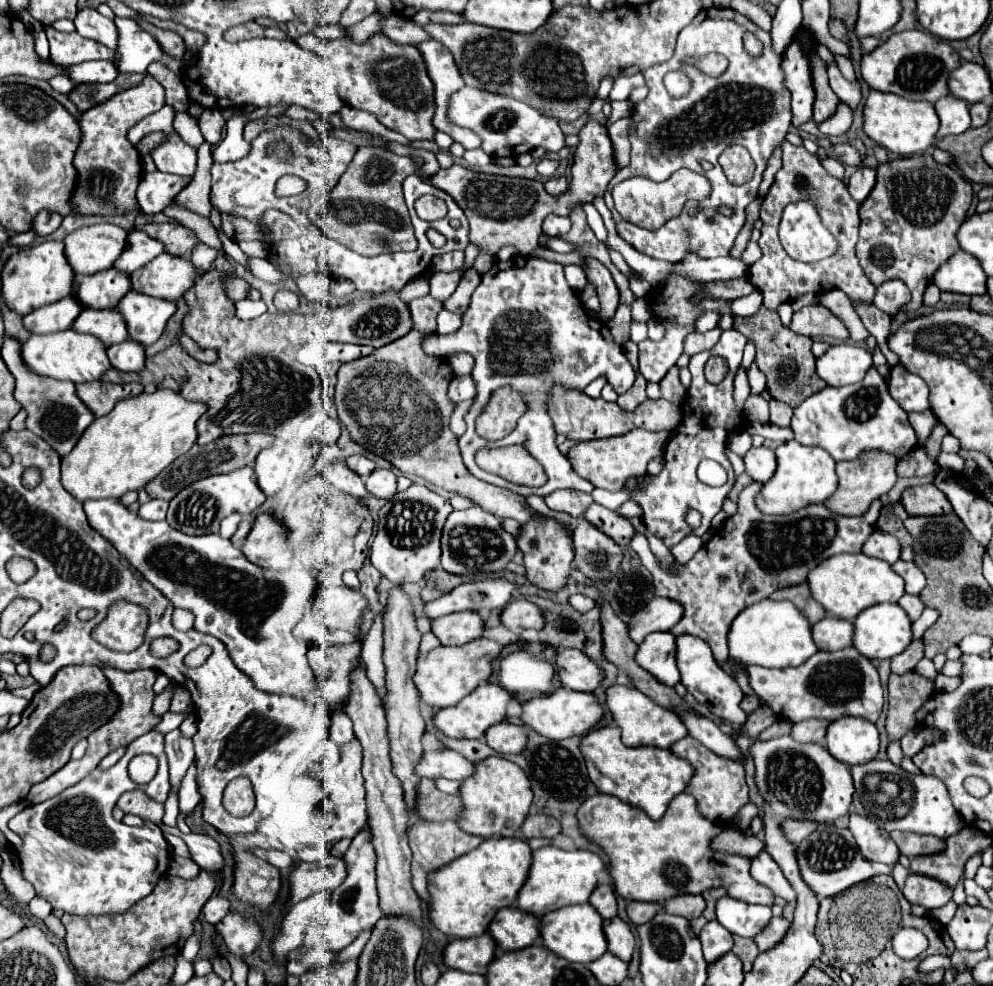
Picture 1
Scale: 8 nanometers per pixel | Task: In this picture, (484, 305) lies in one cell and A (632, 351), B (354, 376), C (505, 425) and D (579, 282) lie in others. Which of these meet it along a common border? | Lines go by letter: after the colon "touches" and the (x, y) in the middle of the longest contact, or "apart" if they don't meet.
A: touches (628, 359)
B: touches (483, 479)
C: touches (485, 407)
D: touches (568, 282)

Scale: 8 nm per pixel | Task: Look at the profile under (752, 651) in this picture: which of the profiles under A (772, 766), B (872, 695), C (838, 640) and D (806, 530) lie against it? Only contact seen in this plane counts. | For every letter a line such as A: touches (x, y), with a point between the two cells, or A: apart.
A: apart
B: touches (783, 667)
C: touches (812, 638)
D: touches (734, 620)

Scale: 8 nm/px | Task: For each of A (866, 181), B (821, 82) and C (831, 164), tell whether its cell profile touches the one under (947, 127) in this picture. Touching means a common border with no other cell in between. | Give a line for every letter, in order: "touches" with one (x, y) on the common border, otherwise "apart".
A: apart
B: apart
C: apart

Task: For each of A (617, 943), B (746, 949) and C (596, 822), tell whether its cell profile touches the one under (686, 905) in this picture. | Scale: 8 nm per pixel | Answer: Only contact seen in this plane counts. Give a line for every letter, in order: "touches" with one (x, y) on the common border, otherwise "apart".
A: apart
B: apart
C: touches (683, 894)

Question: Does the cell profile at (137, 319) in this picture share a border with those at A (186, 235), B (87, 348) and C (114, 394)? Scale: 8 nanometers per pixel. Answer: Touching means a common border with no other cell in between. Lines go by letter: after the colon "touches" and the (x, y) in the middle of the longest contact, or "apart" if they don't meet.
A: apart
B: apart
C: apart

